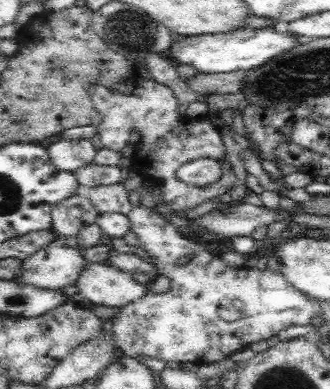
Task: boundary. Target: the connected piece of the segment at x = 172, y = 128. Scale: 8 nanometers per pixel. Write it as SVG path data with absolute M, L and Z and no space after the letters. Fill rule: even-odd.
M138 80L137 88L130 95L96 85L92 89L92 98L96 111L101 115L101 122L95 126L95 134L100 138L102 147L120 152L127 144L130 131L136 129L140 138L133 144L132 170L148 182L162 185L165 202L172 209L196 207L218 195L226 195L236 185L238 179L232 164L226 159L226 147L215 120L209 115L182 116L178 112L178 98L167 85L154 80ZM202 158L219 163L221 174L217 180L200 187L184 183L176 176L176 171L184 163Z

